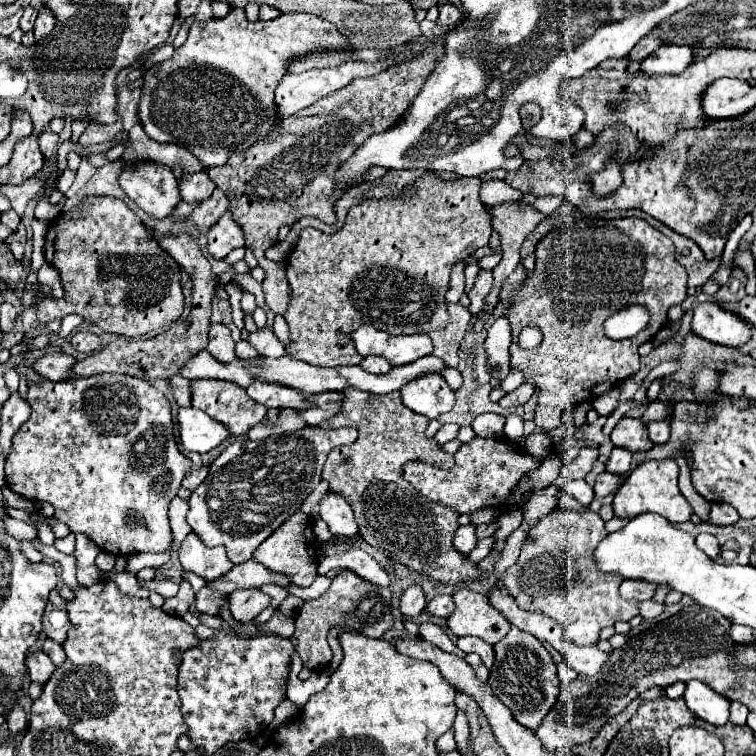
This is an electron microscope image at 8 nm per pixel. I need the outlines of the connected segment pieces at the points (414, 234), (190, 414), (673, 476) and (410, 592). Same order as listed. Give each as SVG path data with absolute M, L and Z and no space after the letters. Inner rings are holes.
M423 173L409 193L399 197L365 199L351 207L343 229L333 235L305 227L287 261L287 279L293 289L293 299L285 315L291 331L287 353L317 367L359 365L361 355L355 351L351 341L351 333L359 325L367 323L391 335L445 329L449 323L445 293L449 289L451 267L485 247L493 233L491 215L479 199L479 187L479 177L457 177L445 181L435 173Z
M181 407L177 413L179 443L185 451L207 453L229 437L229 429L213 421L207 413L195 407Z
M665 459L665 461L643 461L637 465L625 483L619 487L613 499L613 509L615 515L620 518L633 518L642 513L659 513L671 523L685 523L689 521L693 509L687 503L687 499L681 495L677 487L677 477L679 477L679 465L675 459Z
M413 585L413 587L405 589L405 593L401 597L401 613L405 617L421 615L425 611L425 605L427 605L427 601L425 601L425 593L421 587Z

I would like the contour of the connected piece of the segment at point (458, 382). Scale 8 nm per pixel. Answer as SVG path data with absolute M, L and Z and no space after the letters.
M449 367L449 369L445 369L441 375L445 377L445 381L447 381L447 385L449 385L451 391L461 389L461 385L463 385L463 377L461 377L461 373L459 373L457 369L451 369L451 367Z

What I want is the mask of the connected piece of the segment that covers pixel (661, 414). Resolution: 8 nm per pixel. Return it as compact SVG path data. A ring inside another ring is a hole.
M653 401L653 403L649 403L647 411L643 413L643 421L645 421L645 423L661 421L661 419L665 419L665 415L667 415L667 407L665 407L661 401Z

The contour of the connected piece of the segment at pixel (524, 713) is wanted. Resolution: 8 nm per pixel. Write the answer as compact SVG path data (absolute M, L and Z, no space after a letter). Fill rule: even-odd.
M511 627L507 637L501 639L493 649L495 663L489 675L493 695L513 713L515 721L519 721L523 727L535 733L535 729L541 725L543 717L549 713L549 709L559 697L557 667L549 651L541 645L541 641L517 627Z

